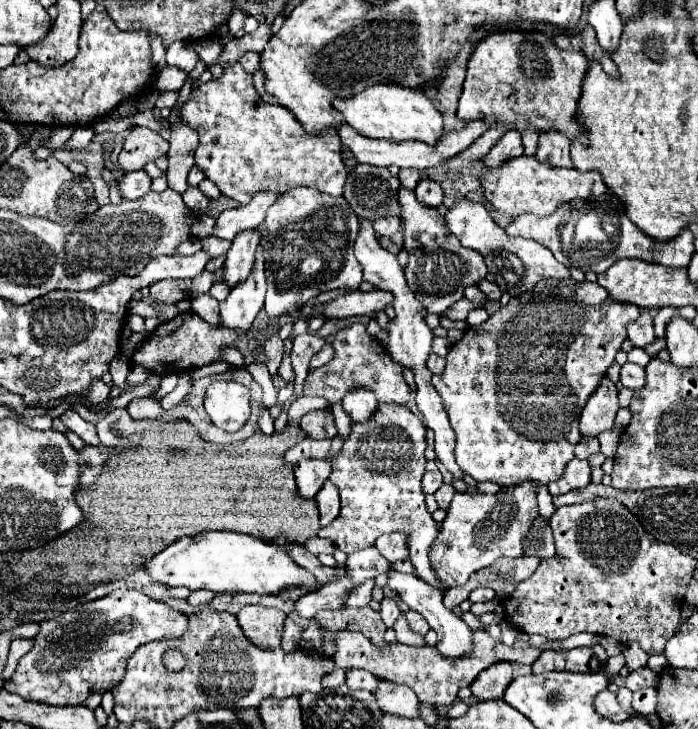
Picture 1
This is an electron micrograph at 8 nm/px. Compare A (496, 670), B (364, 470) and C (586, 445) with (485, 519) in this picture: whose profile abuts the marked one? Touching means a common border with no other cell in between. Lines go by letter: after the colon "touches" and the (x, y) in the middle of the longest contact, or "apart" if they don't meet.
A: apart
B: touches (429, 558)
C: apart

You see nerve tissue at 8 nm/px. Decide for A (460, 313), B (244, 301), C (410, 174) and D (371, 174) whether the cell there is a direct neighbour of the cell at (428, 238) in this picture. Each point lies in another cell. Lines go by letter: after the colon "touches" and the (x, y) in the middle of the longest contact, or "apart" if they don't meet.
A: touches (453, 304)
B: apart
C: touches (407, 187)
D: touches (397, 200)

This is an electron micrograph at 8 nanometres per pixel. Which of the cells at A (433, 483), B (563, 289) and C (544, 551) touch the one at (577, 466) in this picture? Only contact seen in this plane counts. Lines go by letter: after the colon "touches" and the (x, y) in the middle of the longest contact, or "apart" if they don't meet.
A: apart
B: touches (563, 472)
C: apart

